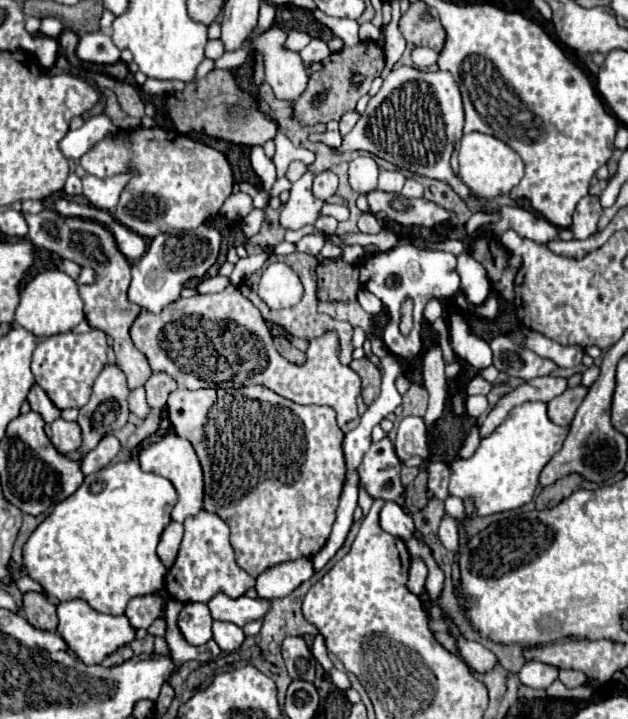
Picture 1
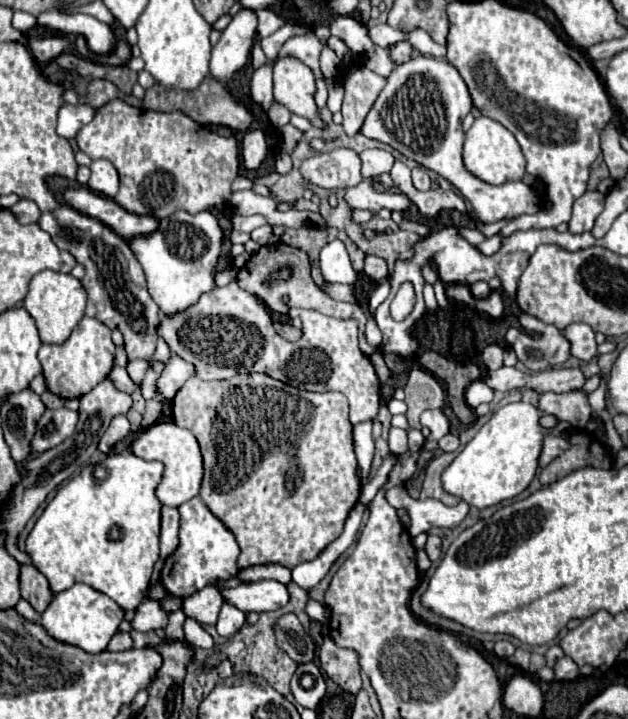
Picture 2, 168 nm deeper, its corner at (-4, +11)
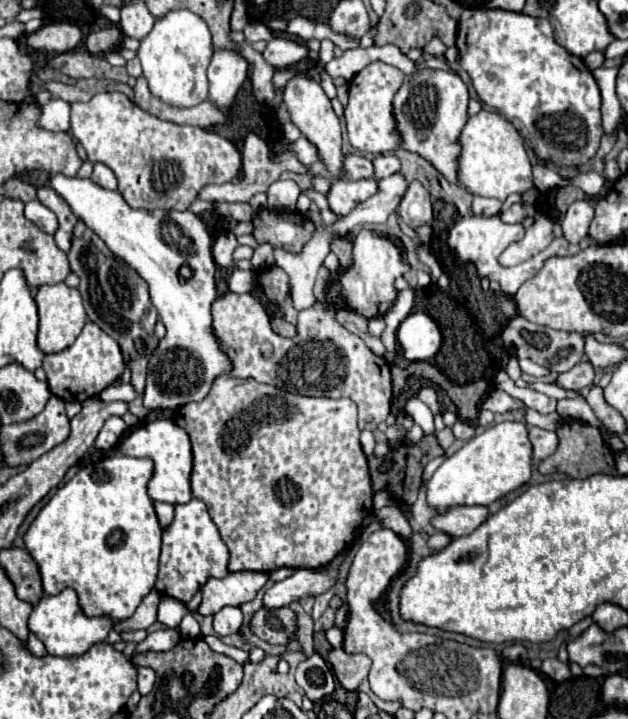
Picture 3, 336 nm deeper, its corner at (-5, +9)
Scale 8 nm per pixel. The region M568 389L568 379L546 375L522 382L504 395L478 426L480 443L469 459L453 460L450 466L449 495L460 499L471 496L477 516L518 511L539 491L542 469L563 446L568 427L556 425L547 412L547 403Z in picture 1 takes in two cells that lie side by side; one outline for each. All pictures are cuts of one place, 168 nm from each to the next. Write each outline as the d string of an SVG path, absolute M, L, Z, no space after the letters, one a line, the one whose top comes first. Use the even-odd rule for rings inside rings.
M546 375L535 377L527 382L523 381L522 384L506 391L489 411L485 421L478 426L480 440L490 437L495 428L499 427L509 417L512 409L523 405L523 403L534 401L549 403L551 399L555 399L566 389L568 389L567 378Z
M547 402L523 403L512 409L509 417L495 428L493 434L480 440L479 447L469 459L453 460L450 466L449 495L460 499L471 496L477 516L518 511L539 491L542 469L563 446L568 427L556 425L547 412Z

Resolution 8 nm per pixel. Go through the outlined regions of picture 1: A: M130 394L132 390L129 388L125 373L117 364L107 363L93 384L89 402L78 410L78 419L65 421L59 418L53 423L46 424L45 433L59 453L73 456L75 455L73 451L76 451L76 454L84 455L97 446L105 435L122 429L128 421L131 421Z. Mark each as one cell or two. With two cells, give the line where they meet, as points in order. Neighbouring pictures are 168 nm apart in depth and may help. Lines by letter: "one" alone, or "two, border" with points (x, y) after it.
A: two, border (77, 420), (76, 422), (81, 431), (79, 452)

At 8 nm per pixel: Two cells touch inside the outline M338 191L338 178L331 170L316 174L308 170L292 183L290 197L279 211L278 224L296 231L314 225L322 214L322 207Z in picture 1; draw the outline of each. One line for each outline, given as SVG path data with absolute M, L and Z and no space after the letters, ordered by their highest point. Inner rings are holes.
M308 170L292 183L290 197L279 211L278 224L286 230L296 231L305 225L314 225L322 214L324 202L315 198L312 184L316 173Z
M328 170L316 174L312 184L312 192L315 198L325 203L336 191L338 191L338 178L335 173Z

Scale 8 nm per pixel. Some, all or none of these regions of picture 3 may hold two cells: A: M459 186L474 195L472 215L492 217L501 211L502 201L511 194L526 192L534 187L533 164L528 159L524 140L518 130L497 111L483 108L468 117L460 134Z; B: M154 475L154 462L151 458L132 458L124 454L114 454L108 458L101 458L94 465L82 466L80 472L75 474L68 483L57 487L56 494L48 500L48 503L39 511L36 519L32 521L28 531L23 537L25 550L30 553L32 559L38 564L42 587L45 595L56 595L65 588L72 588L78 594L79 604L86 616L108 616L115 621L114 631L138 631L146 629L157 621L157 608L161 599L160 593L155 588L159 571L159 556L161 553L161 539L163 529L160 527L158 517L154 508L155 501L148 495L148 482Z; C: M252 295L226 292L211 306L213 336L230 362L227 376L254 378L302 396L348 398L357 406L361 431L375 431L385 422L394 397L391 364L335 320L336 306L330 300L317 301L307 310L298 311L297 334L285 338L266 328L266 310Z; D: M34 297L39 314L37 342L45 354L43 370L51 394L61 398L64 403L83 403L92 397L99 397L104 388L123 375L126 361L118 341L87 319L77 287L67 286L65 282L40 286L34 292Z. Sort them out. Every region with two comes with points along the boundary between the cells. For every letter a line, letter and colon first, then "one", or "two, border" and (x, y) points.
A: two, border (474, 197), (476, 195), (489, 196), (501, 201)
B: two, border (154, 586), (137, 605), (130, 617), (115, 621)
C: one
D: two, border (88, 320), (73, 342), (64, 349), (45, 355)

